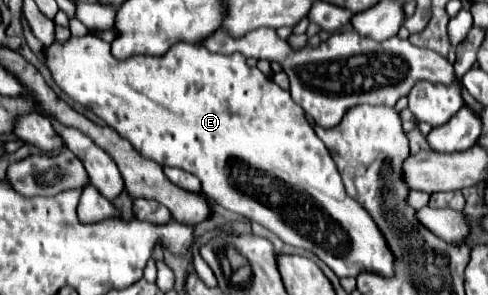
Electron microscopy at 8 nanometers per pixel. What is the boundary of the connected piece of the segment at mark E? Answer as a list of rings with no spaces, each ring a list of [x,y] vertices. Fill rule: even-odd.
[[[89,31],[83,37],[69,37],[67,41],[53,41],[49,47],[43,49],[43,63],[49,69],[53,81],[57,83],[59,89],[63,89],[75,103],[85,105],[87,109],[91,109],[97,117],[101,117],[109,127],[113,127],[117,133],[121,133],[121,137],[125,137],[141,155],[157,161],[163,167],[179,167],[187,173],[193,173],[195,177],[199,177],[201,185],[203,185],[203,193],[215,201],[217,205],[235,211],[251,221],[261,223],[263,227],[267,227],[269,231],[273,231],[281,241],[305,249],[305,251],[313,251],[327,267],[331,267],[331,271],[341,279],[341,277],[357,277],[357,273],[363,271],[371,271],[383,277],[393,277],[395,273],[395,261],[393,261],[393,253],[389,253],[389,245],[385,245],[383,237],[381,237],[381,229],[377,229],[377,223],[373,221],[373,217],[369,217],[369,213],[365,213],[365,207],[361,207],[361,203],[353,201],[347,193],[345,187],[341,183],[341,177],[337,173],[337,167],[329,155],[329,151],[325,149],[325,145],[319,141],[319,137],[315,135],[313,127],[309,125],[305,111],[291,99],[289,91],[283,91],[277,83],[273,83],[269,77],[265,77],[259,69],[253,69],[245,63],[245,55],[241,53],[231,53],[231,55],[221,55],[221,53],[209,53],[209,49],[205,49],[201,43],[183,43],[179,41],[177,45],[173,45],[173,49],[169,49],[169,53],[161,55],[161,57],[147,57],[147,55],[137,55],[137,57],[129,57],[125,61],[117,61],[111,51],[109,51],[109,43],[101,41],[101,37],[93,31]]]

